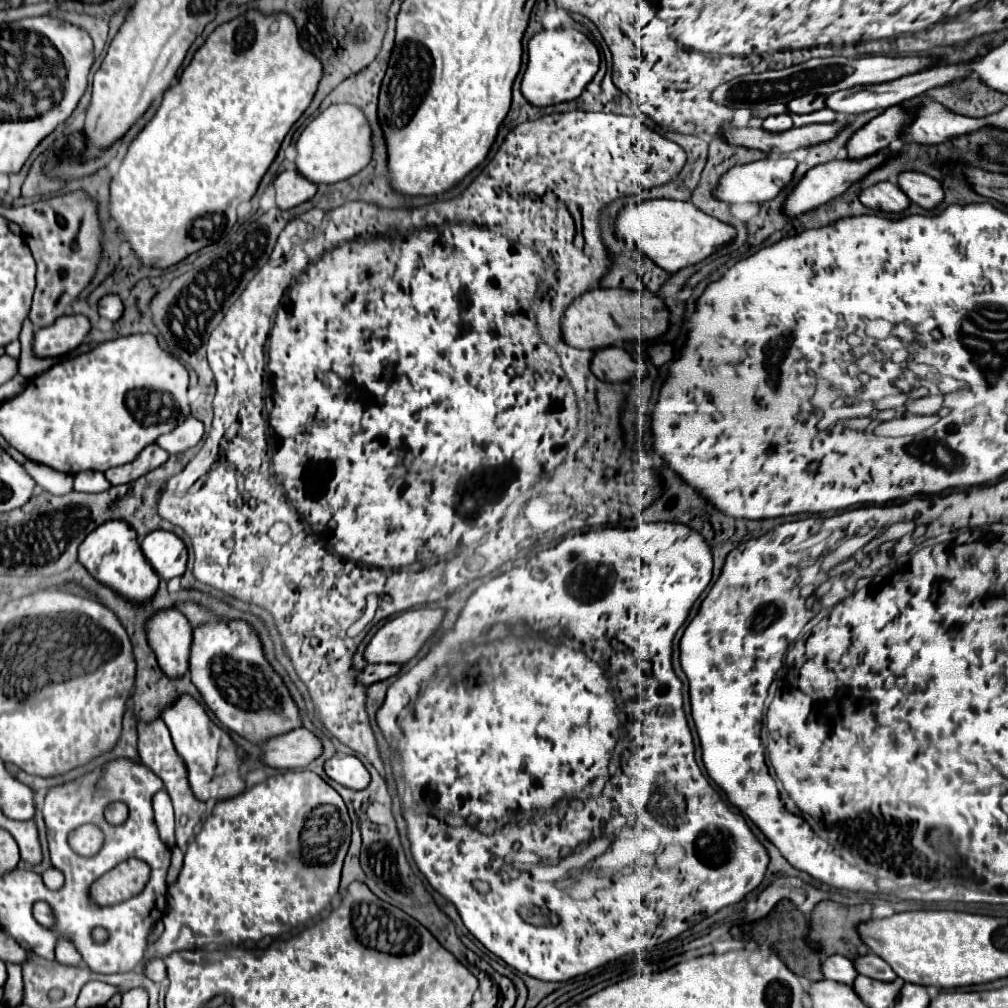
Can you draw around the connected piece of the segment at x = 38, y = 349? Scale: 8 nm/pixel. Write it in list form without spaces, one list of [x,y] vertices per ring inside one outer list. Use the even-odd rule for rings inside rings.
[[[84,315],[58,317],[54,325],[42,327],[34,335],[34,353],[38,357],[58,357],[74,351],[90,333],[90,321]]]

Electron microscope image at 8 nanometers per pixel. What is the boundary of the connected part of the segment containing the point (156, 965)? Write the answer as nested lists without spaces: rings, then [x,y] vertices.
[[[152,959],[152,961],[146,963],[144,973],[146,973],[146,977],[150,977],[152,981],[160,983],[160,981],[166,979],[166,965],[164,965],[162,959]]]

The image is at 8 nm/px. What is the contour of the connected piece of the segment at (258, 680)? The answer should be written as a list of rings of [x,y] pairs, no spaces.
[[[246,621],[202,623],[192,631],[192,653],[188,659],[190,679],[202,693],[206,705],[216,713],[222,725],[236,731],[250,743],[264,743],[302,727],[300,709],[294,703],[282,677],[268,663],[262,641]]]

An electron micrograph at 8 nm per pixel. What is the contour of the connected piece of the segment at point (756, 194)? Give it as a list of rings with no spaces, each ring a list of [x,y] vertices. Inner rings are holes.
[[[768,157],[762,161],[754,161],[748,165],[738,165],[734,169],[730,169],[722,179],[718,189],[714,191],[714,195],[724,201],[724,203],[748,203],[748,201],[756,201],[756,203],[764,203],[774,199],[794,177],[796,171],[796,161],[788,159],[788,157]]]

